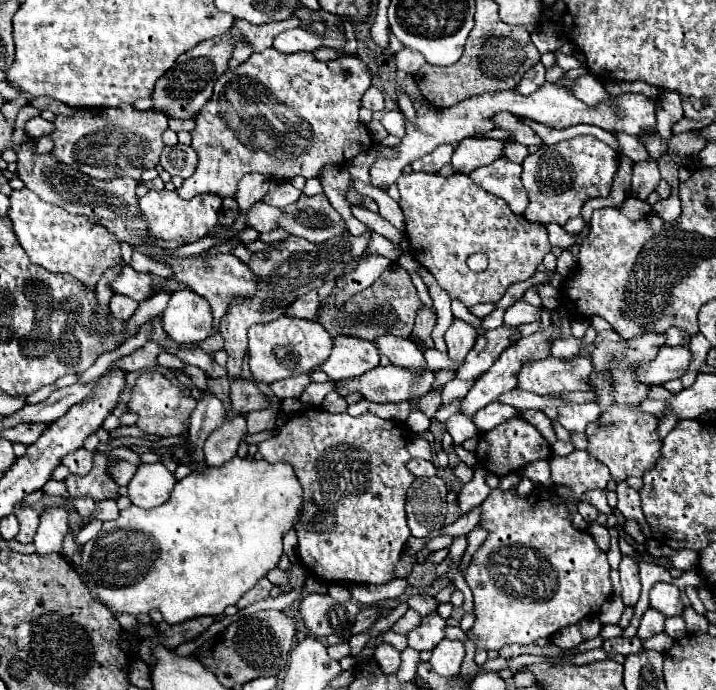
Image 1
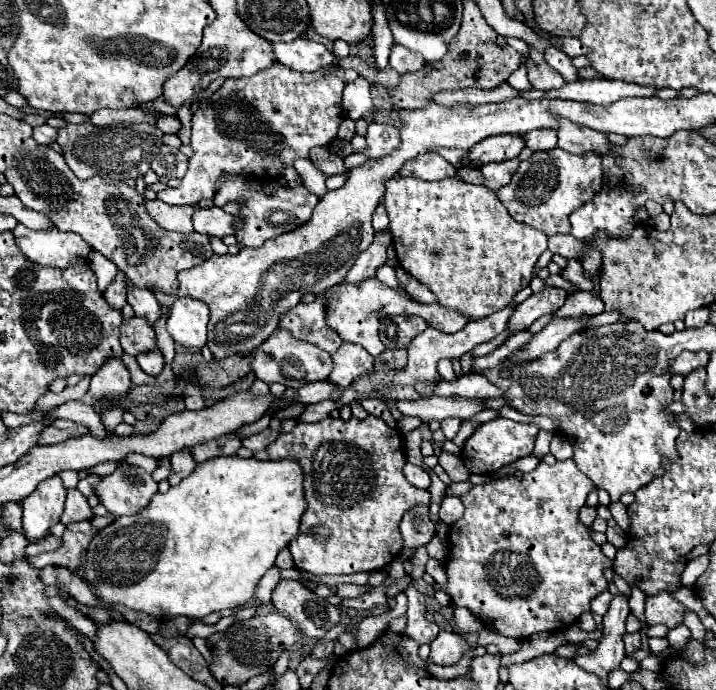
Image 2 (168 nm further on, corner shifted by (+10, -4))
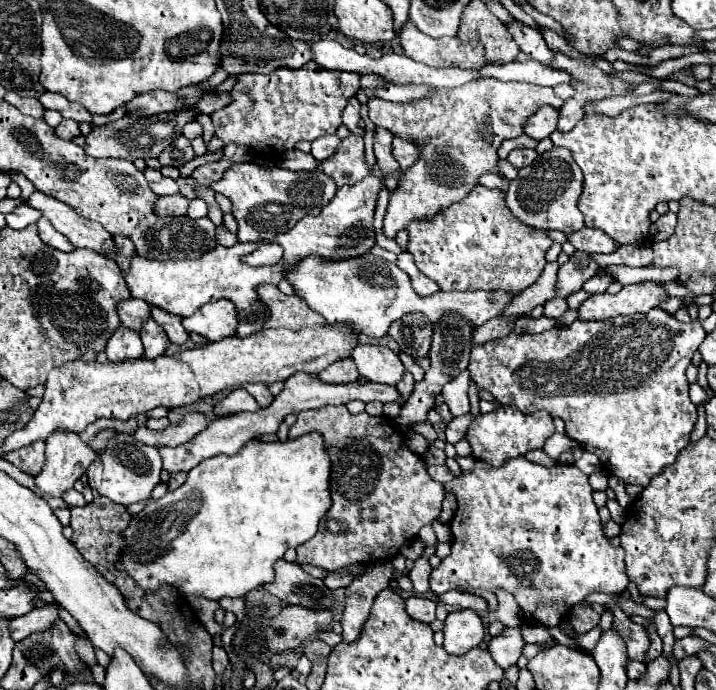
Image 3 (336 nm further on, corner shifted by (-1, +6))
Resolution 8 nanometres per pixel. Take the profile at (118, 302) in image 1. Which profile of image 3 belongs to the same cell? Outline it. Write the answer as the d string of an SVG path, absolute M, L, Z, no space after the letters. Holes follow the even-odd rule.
M115 236L115 248L117 248L117 254L119 254L119 260L117 264L121 266L121 272L125 272L127 268L131 268L131 262L129 258L133 256L135 248L133 248L133 242L129 238L123 238L123 236Z

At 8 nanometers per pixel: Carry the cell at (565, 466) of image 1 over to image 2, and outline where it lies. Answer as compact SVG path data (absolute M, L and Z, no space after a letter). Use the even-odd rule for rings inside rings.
M574 460L556 462L554 466L542 462L522 478L508 474L496 476L486 484L472 486L460 496L464 516L448 528L448 564L444 564L448 584L434 584L434 590L446 592L456 606L468 608L496 632L518 640L530 638L538 632L556 632L574 624L580 614L590 610L590 600L608 590L604 562L610 560L592 540L592 528L584 526L578 518L578 512L586 504L586 496L592 488L592 480L578 470Z

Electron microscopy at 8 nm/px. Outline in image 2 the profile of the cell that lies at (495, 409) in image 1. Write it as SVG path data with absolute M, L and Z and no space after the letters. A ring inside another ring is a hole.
M464 420L464 422L462 422L462 426L460 426L460 430L458 430L458 434L454 436L454 440L452 440L452 442L454 442L458 448L462 448L462 446L464 446L464 442L472 436L472 432L474 432L474 424L470 424L470 422L466 422L466 420Z

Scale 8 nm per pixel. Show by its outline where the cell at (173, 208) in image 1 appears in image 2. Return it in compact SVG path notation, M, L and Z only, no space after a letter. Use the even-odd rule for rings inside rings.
M156 198L156 200L146 202L146 208L148 208L150 216L162 228L182 232L182 234L194 232L194 228L192 228L192 212L194 212L194 208L192 206L170 206L170 204L164 204L162 200Z

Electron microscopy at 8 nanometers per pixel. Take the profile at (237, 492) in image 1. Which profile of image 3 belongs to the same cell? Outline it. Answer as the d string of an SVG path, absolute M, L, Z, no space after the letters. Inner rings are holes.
M305 434L301 438L295 440L285 440L285 442L261 442L255 440L251 444L247 444L239 454L235 456L215 456L211 460L203 460L199 466L195 466L189 476L187 482L183 486L179 486L177 490L169 490L163 498L159 500L149 500L149 504L131 518L129 526L123 530L123 548L121 554L117 558L117 570L119 572L127 572L141 590L145 592L155 592L159 586L169 584L173 586L177 592L181 592L183 596L203 596L209 600L221 600L225 596L229 598L243 598L247 596L251 590L261 588L263 584L273 580L273 564L277 560L283 558L287 548L297 548L299 544L307 542L309 538L315 536L317 532L317 524L323 518L323 514L329 510L331 506L331 498L329 498L329 458L327 458L327 450L323 444L323 438L319 434Z

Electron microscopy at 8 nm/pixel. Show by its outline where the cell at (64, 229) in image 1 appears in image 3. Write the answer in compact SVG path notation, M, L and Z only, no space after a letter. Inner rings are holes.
M41 218L41 220L37 222L37 228L39 228L39 238L41 238L47 246L53 246L53 248L57 248L57 250L61 250L61 252L73 252L73 250L75 250L75 246L67 240L67 236L63 236L61 232L57 232L57 230L51 226L51 222L45 222L45 218Z

